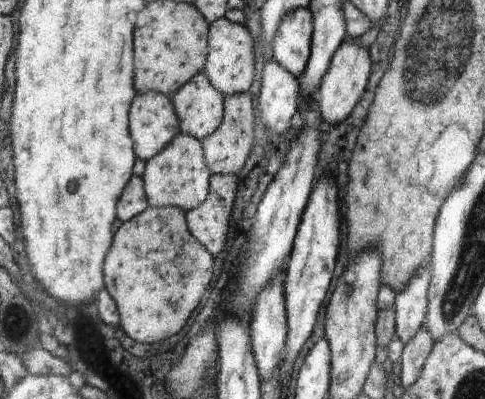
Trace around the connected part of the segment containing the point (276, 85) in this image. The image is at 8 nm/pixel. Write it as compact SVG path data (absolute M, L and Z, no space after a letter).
M273 58L265 64L259 94L262 124L268 132L284 136L291 128L291 118L297 114L299 82Z

